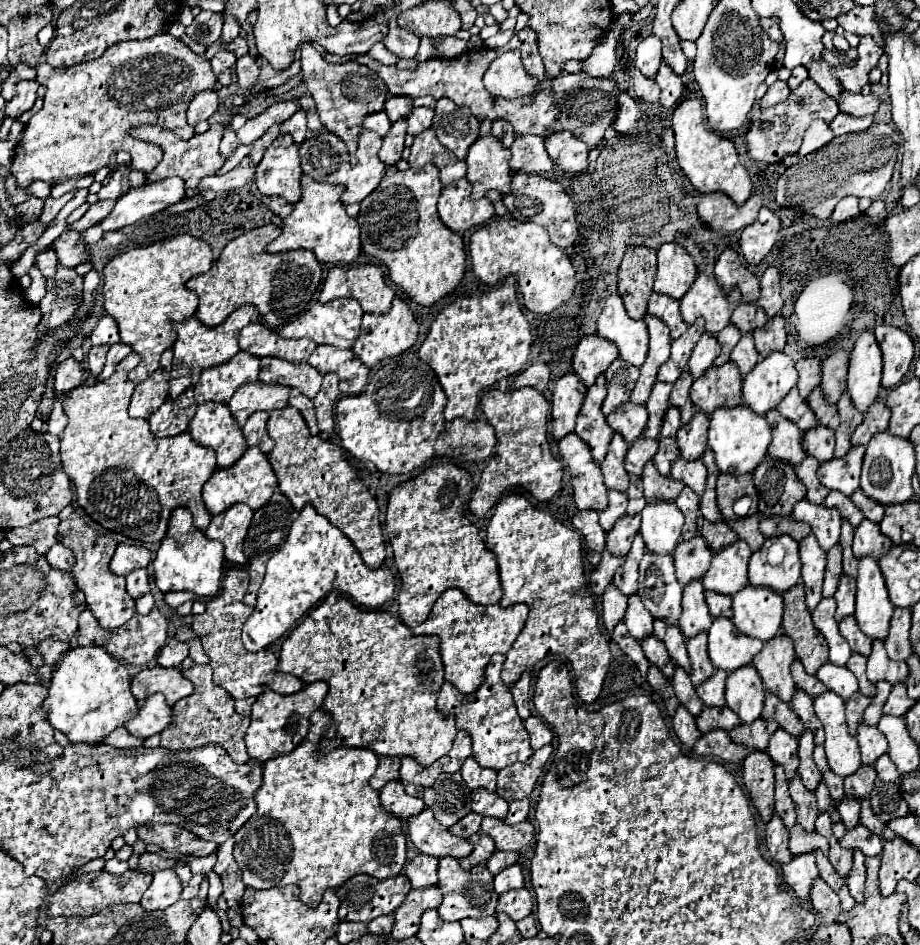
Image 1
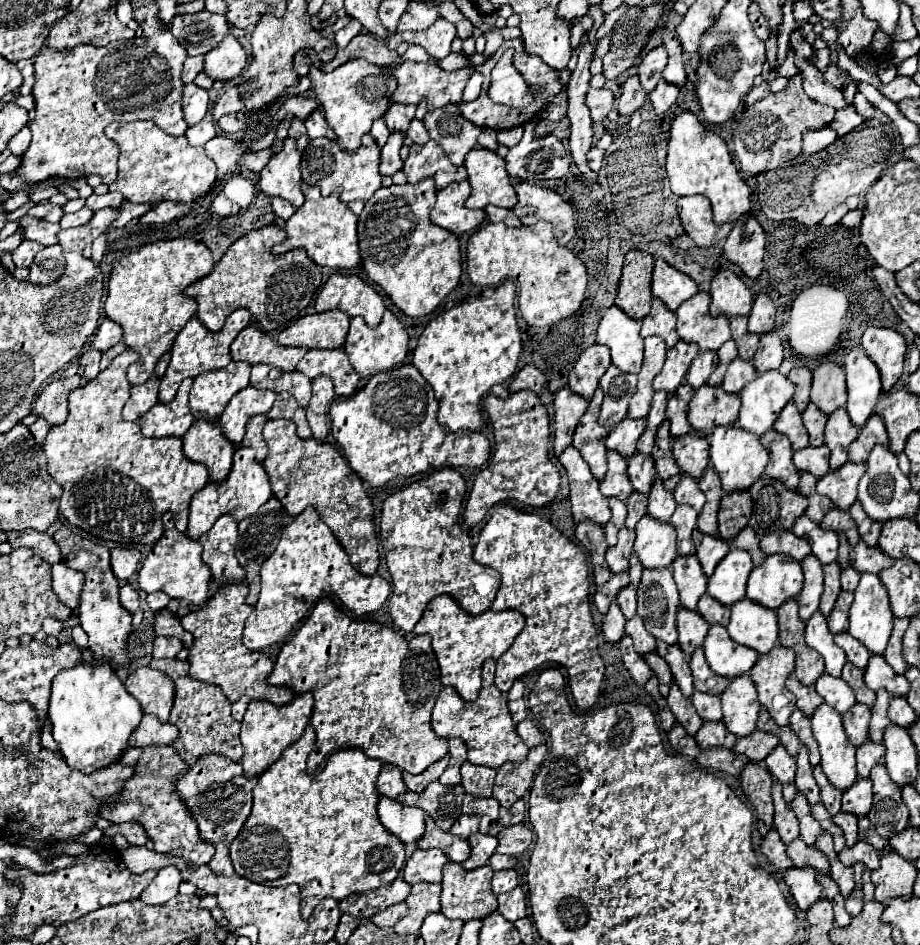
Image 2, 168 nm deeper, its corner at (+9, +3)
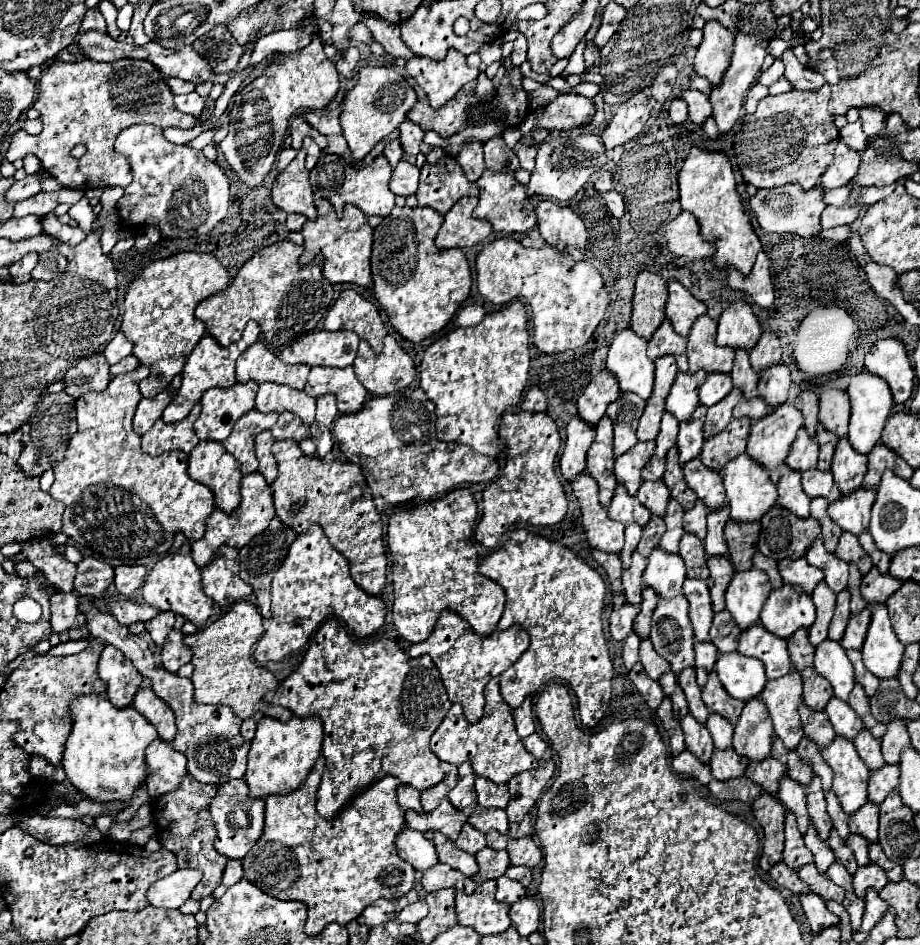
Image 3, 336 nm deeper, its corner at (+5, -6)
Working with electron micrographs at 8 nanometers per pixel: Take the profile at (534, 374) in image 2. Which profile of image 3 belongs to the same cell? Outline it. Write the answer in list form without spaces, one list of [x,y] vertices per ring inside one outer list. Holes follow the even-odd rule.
[[[531,387],[521,403],[521,409],[523,411],[533,411],[533,413],[539,413],[539,411],[545,411],[547,409],[547,401],[545,401],[545,395],[543,391],[537,391],[537,387]]]

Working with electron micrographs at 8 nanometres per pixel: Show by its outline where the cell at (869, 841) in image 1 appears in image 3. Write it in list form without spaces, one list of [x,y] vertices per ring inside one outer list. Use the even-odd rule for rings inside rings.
[[[875,863],[859,867],[857,873],[853,875],[853,887],[855,887],[855,893],[857,893],[859,899],[865,899],[865,895],[867,895],[869,889],[881,891],[885,885],[887,885],[887,875]]]

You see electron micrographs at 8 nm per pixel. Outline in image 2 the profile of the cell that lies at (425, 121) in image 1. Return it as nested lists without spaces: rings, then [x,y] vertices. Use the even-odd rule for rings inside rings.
[[[413,118],[413,122],[409,124],[409,130],[405,132],[405,136],[409,136],[415,144],[425,144],[429,140],[429,134],[427,134],[423,122],[417,118]]]

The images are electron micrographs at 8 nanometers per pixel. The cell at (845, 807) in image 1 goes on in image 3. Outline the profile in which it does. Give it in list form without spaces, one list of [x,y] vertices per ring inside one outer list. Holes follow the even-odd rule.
[[[849,835],[849,839],[845,843],[853,851],[859,867],[869,863],[869,841],[865,841],[861,835]]]

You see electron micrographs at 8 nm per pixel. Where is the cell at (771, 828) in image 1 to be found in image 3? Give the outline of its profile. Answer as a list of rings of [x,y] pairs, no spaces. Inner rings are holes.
[[[777,863],[773,865],[771,869],[771,879],[779,885],[779,887],[785,887],[789,889],[791,893],[795,895],[803,895],[807,893],[807,887],[801,883],[801,879],[797,877],[797,871],[789,871],[789,867],[785,867],[785,863]]]

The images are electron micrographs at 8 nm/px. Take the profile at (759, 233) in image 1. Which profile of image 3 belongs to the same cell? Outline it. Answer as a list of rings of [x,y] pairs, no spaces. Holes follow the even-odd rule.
[[[763,251],[757,255],[757,263],[749,277],[741,275],[739,271],[729,271],[729,287],[751,295],[753,303],[759,305],[761,309],[769,309],[775,301],[775,295],[773,295],[767,255]]]

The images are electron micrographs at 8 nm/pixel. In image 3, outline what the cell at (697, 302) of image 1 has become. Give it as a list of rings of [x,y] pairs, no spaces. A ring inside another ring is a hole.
[[[703,315],[691,327],[689,343],[687,343],[687,357],[689,357],[689,371],[697,373],[703,369],[705,373],[731,373],[733,367],[733,351],[725,351],[725,347],[717,347],[715,343],[717,323]]]

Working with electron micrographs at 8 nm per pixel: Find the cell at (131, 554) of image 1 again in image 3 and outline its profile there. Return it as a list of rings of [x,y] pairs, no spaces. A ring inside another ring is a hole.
[[[121,565],[115,569],[115,587],[121,595],[133,595],[145,581],[147,569],[143,565]]]

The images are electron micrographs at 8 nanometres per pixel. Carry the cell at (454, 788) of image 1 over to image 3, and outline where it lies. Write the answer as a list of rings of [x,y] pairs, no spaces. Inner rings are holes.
[[[443,799],[441,805],[433,813],[407,811],[405,819],[407,819],[407,825],[411,829],[417,829],[421,833],[425,833],[425,831],[441,831],[451,841],[457,841],[457,835],[461,833],[461,827],[467,823],[467,817],[461,815],[461,811],[457,811],[449,803],[449,799]]]

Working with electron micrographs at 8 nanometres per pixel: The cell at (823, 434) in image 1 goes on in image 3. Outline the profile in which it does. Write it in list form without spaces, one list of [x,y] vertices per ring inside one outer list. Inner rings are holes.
[[[813,469],[813,471],[805,471],[803,475],[803,491],[815,499],[815,497],[825,497],[829,503],[837,501],[841,497],[841,491],[839,487],[835,485],[833,481],[833,475],[831,473],[823,473],[819,469]]]

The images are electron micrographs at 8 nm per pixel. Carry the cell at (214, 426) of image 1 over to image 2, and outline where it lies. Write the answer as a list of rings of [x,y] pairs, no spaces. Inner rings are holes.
[[[197,418],[183,436],[183,452],[189,460],[205,464],[211,480],[225,480],[231,470],[235,444],[225,438],[219,422]]]

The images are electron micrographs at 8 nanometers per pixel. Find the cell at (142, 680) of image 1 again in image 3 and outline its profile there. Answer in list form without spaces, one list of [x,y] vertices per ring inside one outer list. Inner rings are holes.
[[[141,687],[135,695],[133,707],[157,729],[159,739],[165,739],[167,743],[171,743],[177,735],[177,727],[175,727],[175,715],[173,711],[153,693],[151,687]]]

